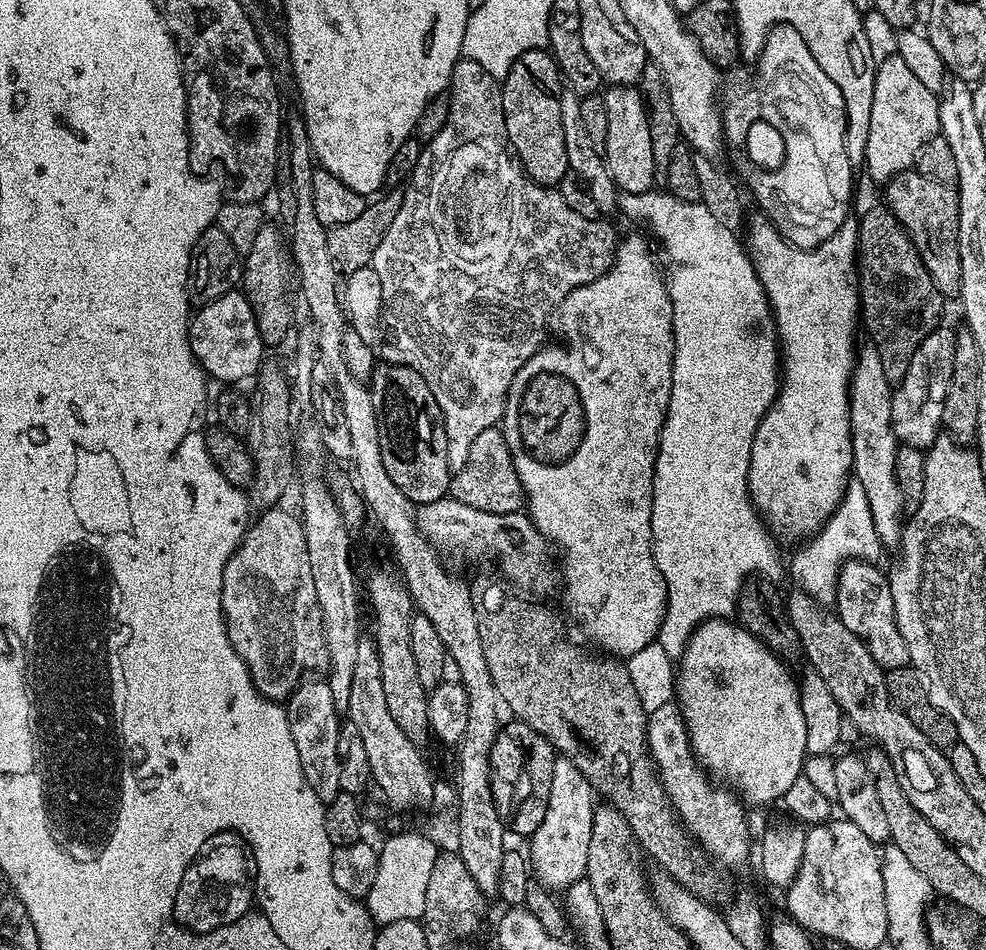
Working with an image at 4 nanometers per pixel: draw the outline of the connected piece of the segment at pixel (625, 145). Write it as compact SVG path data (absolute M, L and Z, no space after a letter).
M617 84L603 89L606 102L606 142L602 149L604 162L613 182L621 193L637 196L643 192L653 191L658 173L654 166L654 150L650 147L650 122L648 108L639 87Z

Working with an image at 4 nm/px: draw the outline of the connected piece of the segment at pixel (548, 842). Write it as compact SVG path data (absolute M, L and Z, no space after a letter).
M558 758L554 762L554 774L550 782L550 794L542 826L530 837L530 868L535 879L549 890L566 890L574 882L585 879L590 854L590 834L594 793L590 782L574 766L574 762Z

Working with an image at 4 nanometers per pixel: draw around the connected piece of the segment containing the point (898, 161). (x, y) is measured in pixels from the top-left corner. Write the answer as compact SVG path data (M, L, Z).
M899 55L888 56L876 66L874 106L870 106L870 138L866 142L863 167L880 186L887 185L900 172L917 163L917 156L932 138L940 135L937 93L931 92L906 66Z

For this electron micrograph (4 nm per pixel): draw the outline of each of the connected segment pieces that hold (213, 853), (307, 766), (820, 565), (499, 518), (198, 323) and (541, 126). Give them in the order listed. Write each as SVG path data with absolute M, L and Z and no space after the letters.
M234 831L214 834L199 854L190 862L186 874L182 874L182 882L178 886L178 894L174 902L175 921L177 924L194 932L213 932L223 924L234 922L249 912L254 904L254 872L250 867L250 852L242 843L240 836Z
M305 678L301 680L296 691L292 693L287 701L288 720L290 721L290 730L294 734L294 746L298 746L298 762L302 762L302 770L305 771L306 781L313 787L314 793L323 802L330 802L339 794L340 783L338 774L338 734L342 723L341 713L336 711L334 706L334 694L330 694L330 686L327 679L312 680L316 678Z
M854 481L843 496L830 519L824 521L820 531L809 537L792 560L792 568L798 572L799 589L810 594L816 601L828 606L836 598L837 578L841 566L850 560L872 562L872 552L882 552L882 548L868 548L868 544L881 544L874 527L874 518L870 511L870 502L862 484Z
M445 498L421 504L416 510L416 524L420 532L445 557L464 555L468 560L492 560L500 567L505 581L513 589L532 598L548 598L562 584L562 572L553 545L536 529L527 511L510 514L490 514L474 510L462 502Z
M240 290L227 292L222 298L197 307L188 326L188 337L190 350L205 373L213 381L225 380L228 386L239 385L236 384L239 380L248 380L251 376L253 379L266 358L266 345L260 337L256 315Z
M544 48L531 49L522 54L514 62L513 68L502 80L500 89L500 101L505 114L505 132L512 152L521 162L526 175L534 183L545 186L559 185L560 179L569 175L570 169L566 158L566 142L562 130L562 106L560 97L562 95L562 77L556 59L552 57L551 51Z

